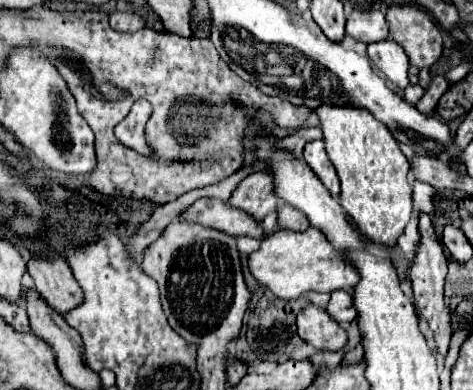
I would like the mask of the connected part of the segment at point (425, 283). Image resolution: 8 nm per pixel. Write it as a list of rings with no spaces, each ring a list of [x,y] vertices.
[[[420,215],[420,245],[418,245],[418,253],[416,259],[412,263],[412,289],[414,289],[414,299],[416,299],[416,309],[428,319],[428,325],[434,333],[436,339],[436,351],[440,355],[446,355],[448,351],[448,343],[452,337],[452,313],[444,303],[444,277],[446,277],[446,255],[444,249],[434,233],[432,221],[428,215]]]

